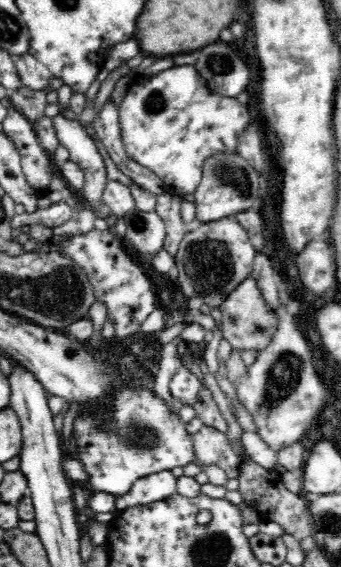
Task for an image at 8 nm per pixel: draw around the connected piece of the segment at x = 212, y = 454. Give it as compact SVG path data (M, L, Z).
M204 425L199 432L191 435L191 441L197 462L216 464L226 471L229 478L236 478L238 455L222 432Z

